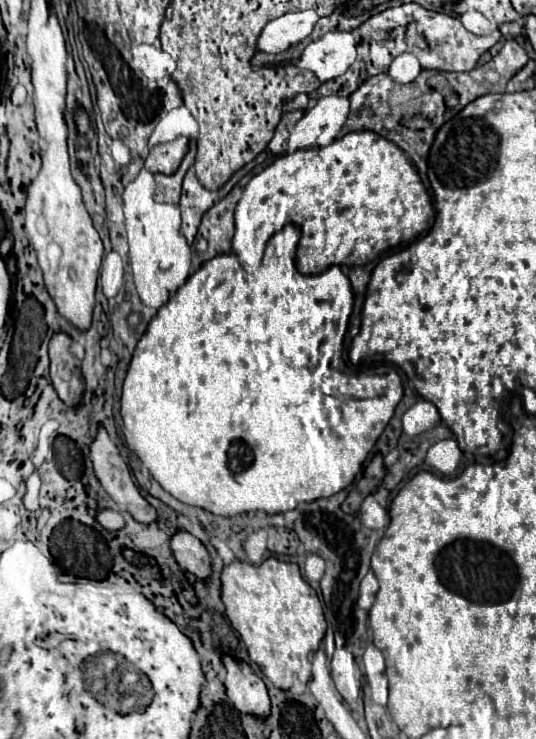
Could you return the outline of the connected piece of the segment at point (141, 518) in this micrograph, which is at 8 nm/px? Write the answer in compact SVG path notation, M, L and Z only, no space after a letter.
M102 424L98 426L96 438L94 438L92 444L90 444L90 460L92 460L92 464L94 464L94 474L96 474L96 478L100 480L102 488L110 494L110 498L112 498L116 504L120 504L126 512L132 514L134 520L138 520L138 522L142 522L142 524L154 524L154 522L156 522L156 510L140 496L136 484L134 484L132 478L130 478L130 470L128 470L126 462L122 460L122 456L120 456L120 452L118 452L118 448L114 446L114 442L108 438L108 434L106 434L106 430L104 430Z

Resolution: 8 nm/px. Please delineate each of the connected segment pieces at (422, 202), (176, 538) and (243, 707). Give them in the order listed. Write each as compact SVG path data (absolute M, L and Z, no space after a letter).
M350 132L326 148L282 154L252 178L254 190L264 192L268 198L280 200L282 206L288 202L288 222L300 226L302 230L294 254L294 264L296 257L296 267L302 274L322 274L334 264L364 266L374 262L375 268L378 260L390 256L390 248L398 250L398 247L409 245L406 243L415 241L422 232L426 232L435 214L432 198L428 196L428 190L420 182L420 176L412 164L406 160L404 152L376 132Z
M176 532L170 536L170 548L180 564L180 568L192 572L194 576L208 578L210 576L210 556L206 546L188 532Z
M222 654L222 664L226 668L224 688L232 706L242 714L266 718L270 714L270 698L262 678L258 678L246 662L232 658L230 654Z

